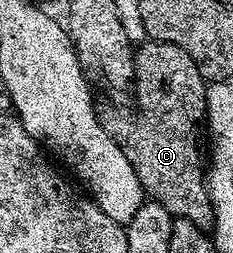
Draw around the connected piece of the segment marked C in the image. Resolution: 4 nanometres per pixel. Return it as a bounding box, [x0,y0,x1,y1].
[107,40,213,228]

